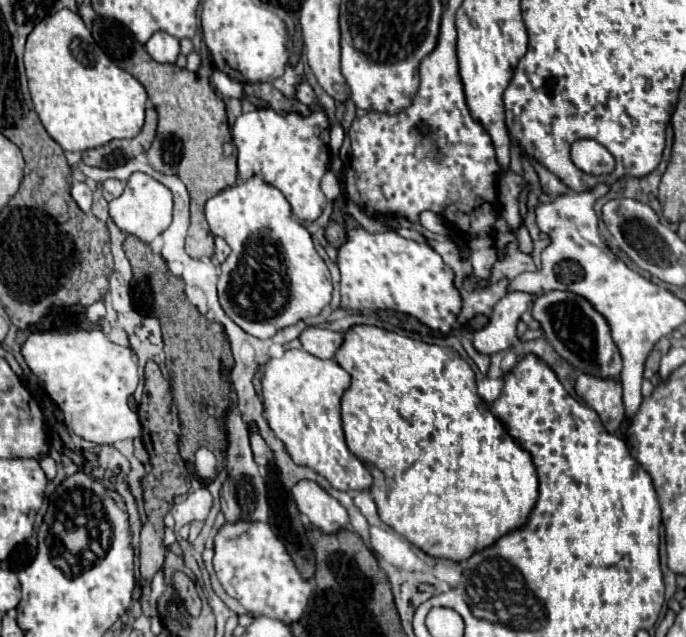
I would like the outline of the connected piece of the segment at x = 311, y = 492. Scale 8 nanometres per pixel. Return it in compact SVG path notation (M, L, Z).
M298 482L292 490L292 496L298 504L298 510L308 516L308 520L324 534L340 532L350 522L346 508L330 494L326 494L316 482Z

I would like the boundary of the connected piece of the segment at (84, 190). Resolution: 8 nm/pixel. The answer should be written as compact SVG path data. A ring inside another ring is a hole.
M74 182L74 184L72 184L72 198L74 198L74 202L78 204L78 208L80 208L82 212L90 212L92 192L90 192L90 188L88 188L84 182Z

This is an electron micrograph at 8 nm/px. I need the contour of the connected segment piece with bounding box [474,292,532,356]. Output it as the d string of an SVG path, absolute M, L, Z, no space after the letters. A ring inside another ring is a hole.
M508 292L494 306L488 326L474 332L474 348L482 354L494 354L508 350L516 340L516 324L520 314L528 310L532 294L526 292Z

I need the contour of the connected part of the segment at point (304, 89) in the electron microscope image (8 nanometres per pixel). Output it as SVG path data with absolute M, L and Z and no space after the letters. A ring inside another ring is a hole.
M298 82L298 84L296 84L294 98L296 98L298 102L310 106L310 108L316 106L316 94L314 94L314 90L312 90L312 86L310 86L308 82Z

